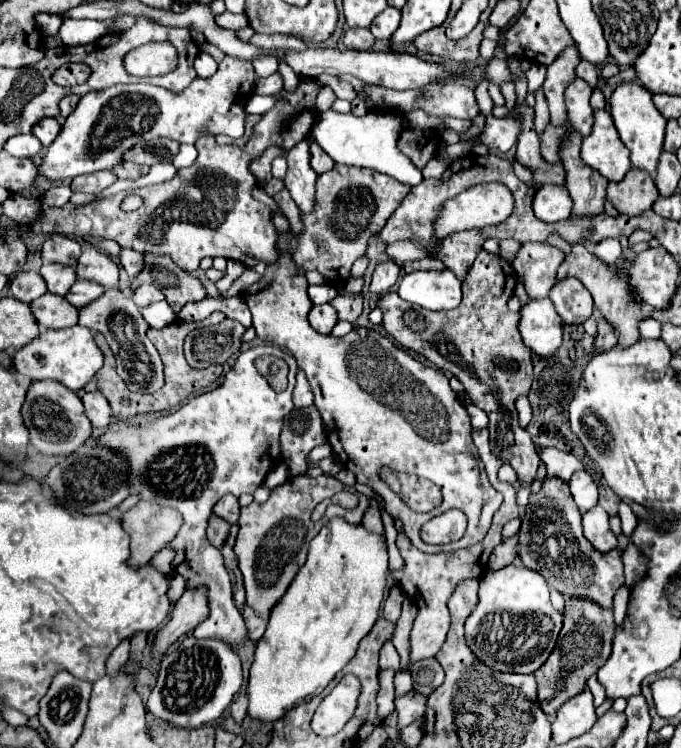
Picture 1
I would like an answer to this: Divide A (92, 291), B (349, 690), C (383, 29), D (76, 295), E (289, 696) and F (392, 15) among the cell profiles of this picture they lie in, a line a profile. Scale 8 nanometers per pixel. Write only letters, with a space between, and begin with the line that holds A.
A D
B
C F
E

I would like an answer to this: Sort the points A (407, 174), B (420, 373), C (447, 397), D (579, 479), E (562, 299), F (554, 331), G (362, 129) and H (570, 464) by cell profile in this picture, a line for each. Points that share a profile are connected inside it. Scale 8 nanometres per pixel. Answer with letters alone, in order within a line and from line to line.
A G
B C
D
E
F
H

